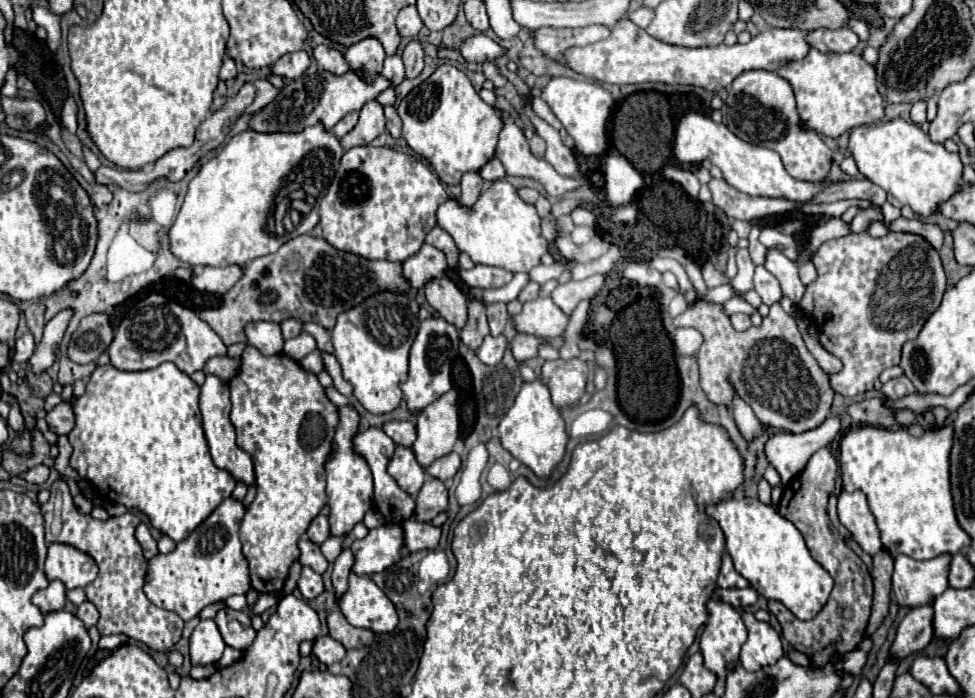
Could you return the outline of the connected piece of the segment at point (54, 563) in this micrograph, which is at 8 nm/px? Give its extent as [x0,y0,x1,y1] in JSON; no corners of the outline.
[46,542,98,590]

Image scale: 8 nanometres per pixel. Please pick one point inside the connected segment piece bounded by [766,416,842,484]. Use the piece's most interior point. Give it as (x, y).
(788, 453)

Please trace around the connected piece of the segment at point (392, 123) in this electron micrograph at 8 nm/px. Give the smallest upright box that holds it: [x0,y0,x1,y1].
[384,106,402,140]

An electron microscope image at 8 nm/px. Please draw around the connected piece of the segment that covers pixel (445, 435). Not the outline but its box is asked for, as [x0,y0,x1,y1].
[412,390,460,466]

